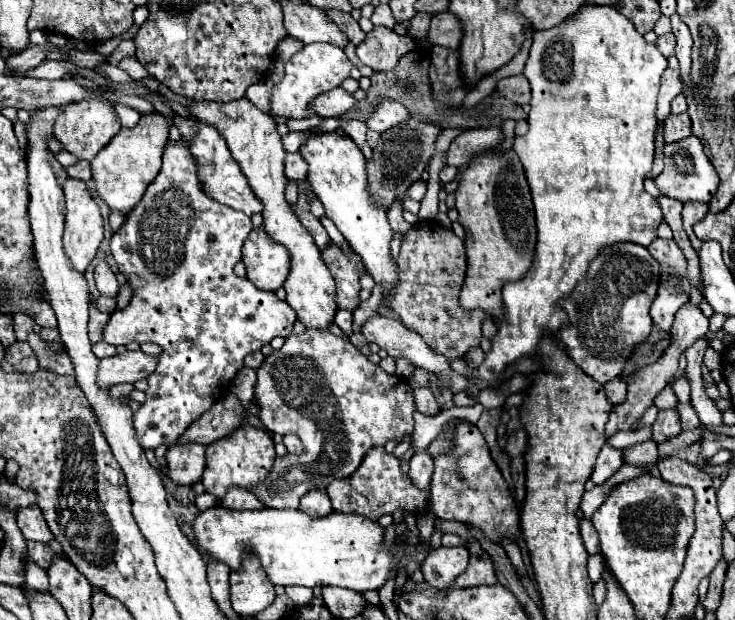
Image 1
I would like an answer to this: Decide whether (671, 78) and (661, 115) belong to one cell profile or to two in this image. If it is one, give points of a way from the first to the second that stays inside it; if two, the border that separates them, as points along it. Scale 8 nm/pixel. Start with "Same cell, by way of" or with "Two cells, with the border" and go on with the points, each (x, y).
Same cell, by way of (665, 97)

